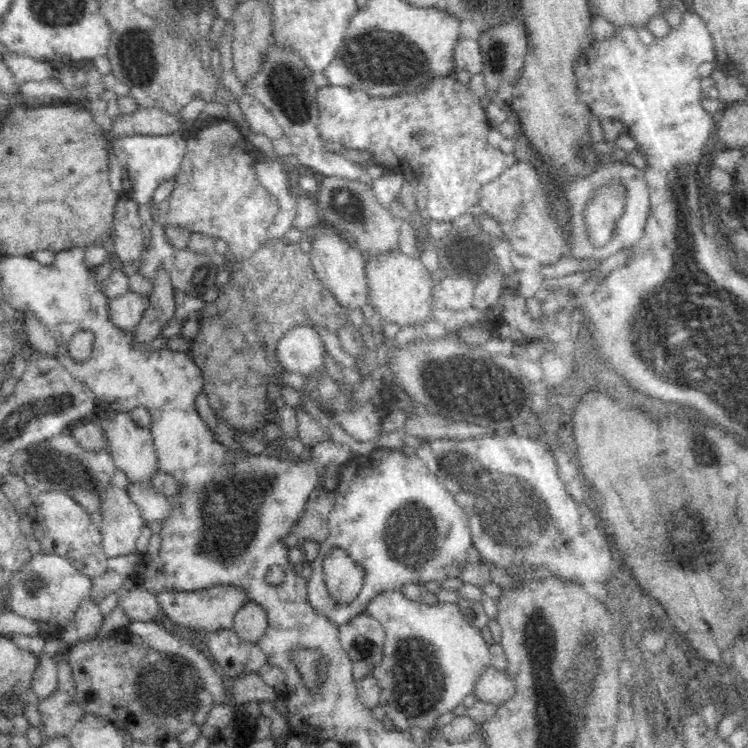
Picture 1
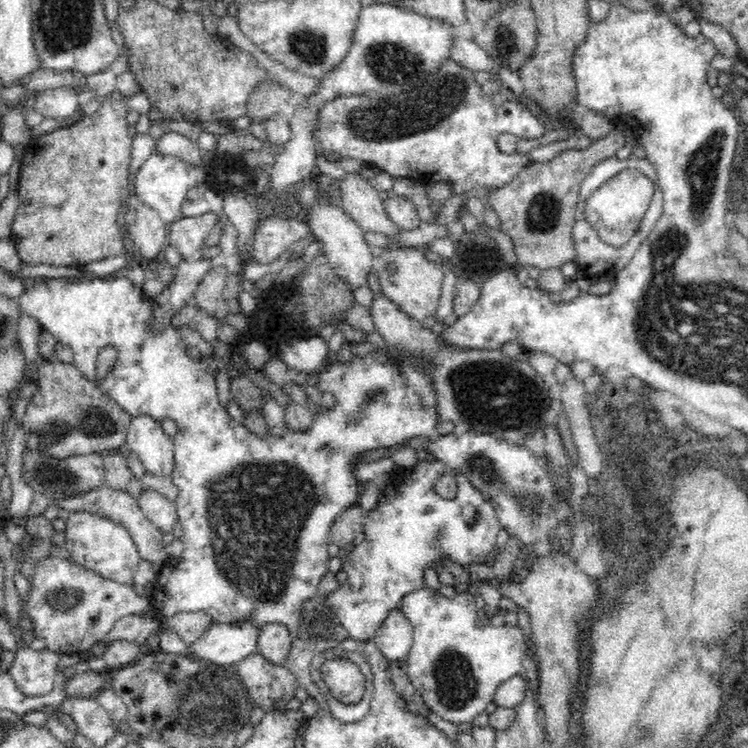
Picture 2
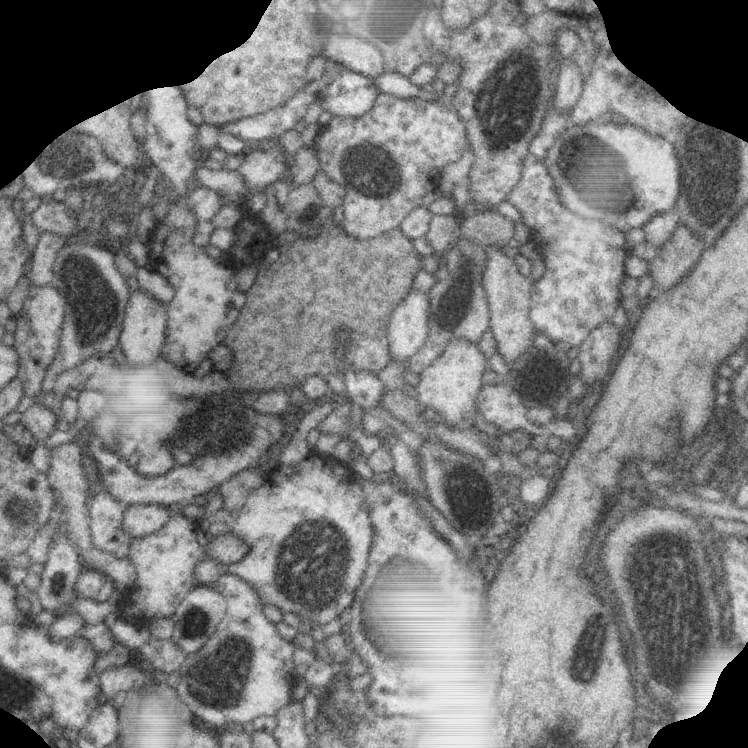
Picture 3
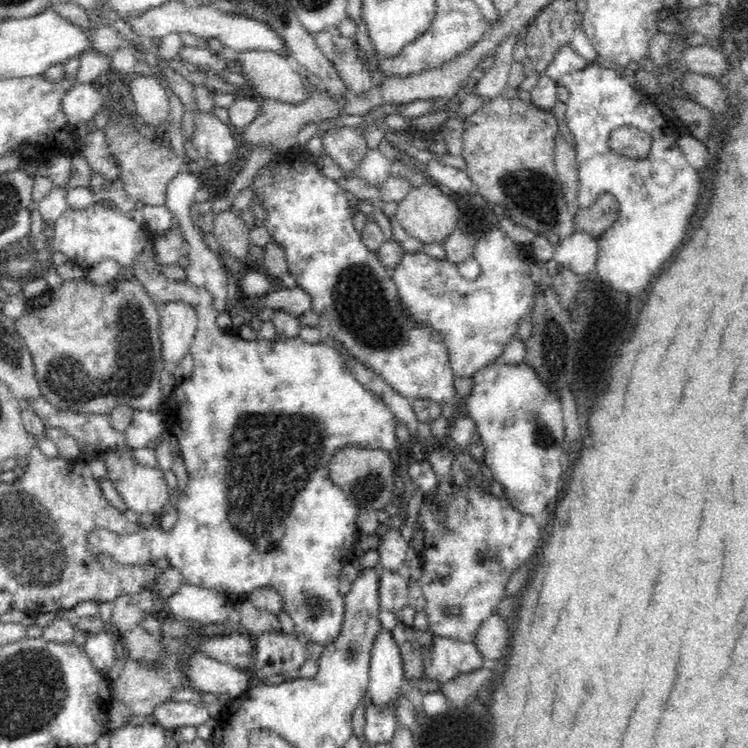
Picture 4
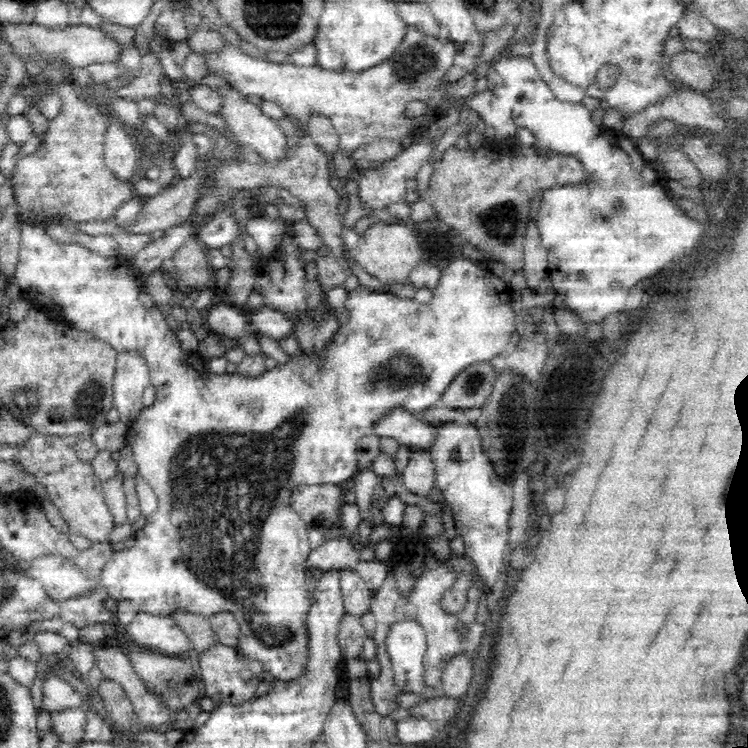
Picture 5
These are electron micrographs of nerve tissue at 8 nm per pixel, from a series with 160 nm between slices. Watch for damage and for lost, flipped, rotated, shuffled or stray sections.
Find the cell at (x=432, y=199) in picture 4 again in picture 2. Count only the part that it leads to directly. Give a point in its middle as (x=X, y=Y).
(x=414, y=284)

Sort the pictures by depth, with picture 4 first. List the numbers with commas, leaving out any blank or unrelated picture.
4, 5, 2, 1, 3

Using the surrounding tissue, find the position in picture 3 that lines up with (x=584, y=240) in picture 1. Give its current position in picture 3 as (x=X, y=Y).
(x=630, y=429)

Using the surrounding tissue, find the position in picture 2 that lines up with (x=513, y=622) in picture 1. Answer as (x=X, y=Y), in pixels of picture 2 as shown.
(x=548, y=628)

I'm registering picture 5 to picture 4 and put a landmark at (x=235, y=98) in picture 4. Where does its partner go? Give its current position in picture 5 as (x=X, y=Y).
(x=194, y=123)

